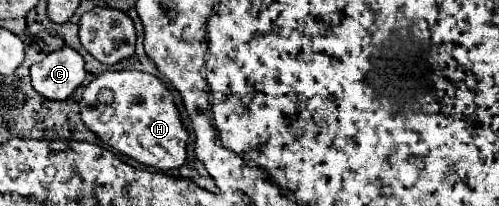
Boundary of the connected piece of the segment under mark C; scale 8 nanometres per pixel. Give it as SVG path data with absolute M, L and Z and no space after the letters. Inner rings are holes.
M64 46L30 68L32 86L48 100L66 100L84 82L84 58Z

